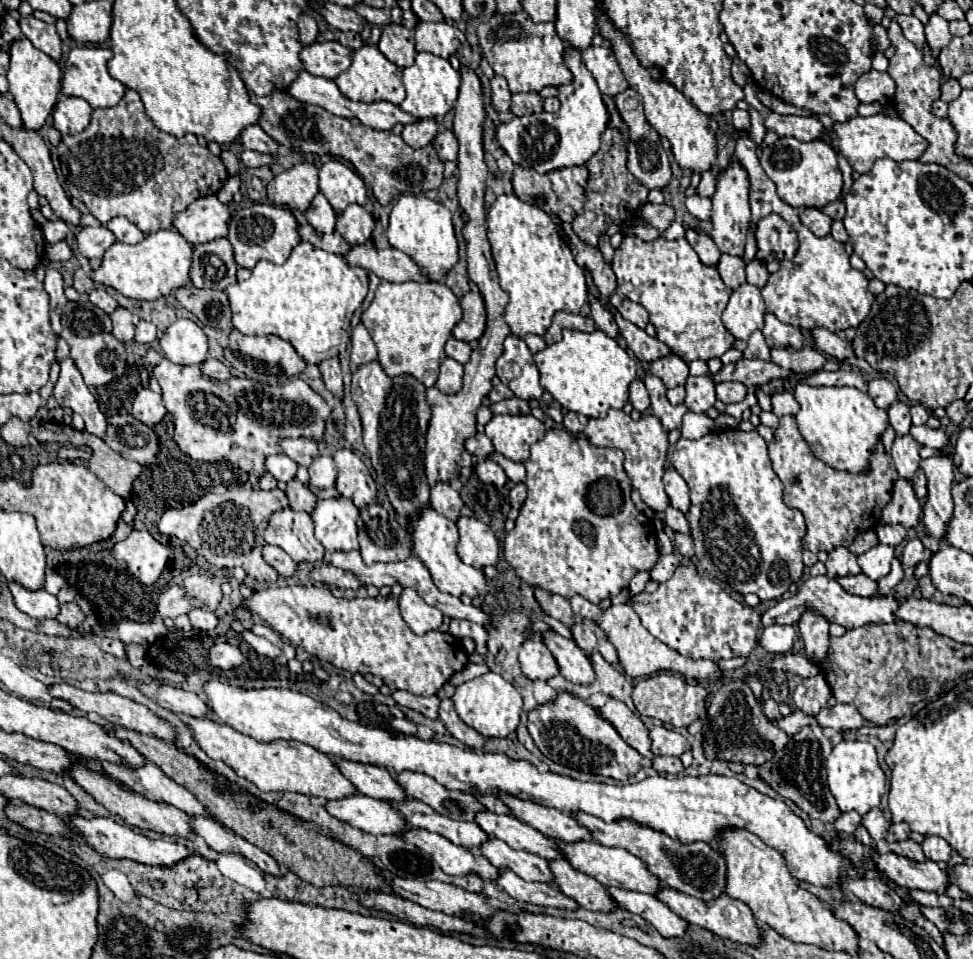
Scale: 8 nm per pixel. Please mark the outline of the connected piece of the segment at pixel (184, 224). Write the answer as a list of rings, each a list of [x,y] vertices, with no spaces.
[[[203,196],[173,216],[173,228],[193,246],[227,236],[229,210],[217,196]]]

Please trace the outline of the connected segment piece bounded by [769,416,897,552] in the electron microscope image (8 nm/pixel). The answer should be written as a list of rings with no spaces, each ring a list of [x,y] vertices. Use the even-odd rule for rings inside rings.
[[[783,416],[779,420],[775,438],[769,444],[769,458],[775,474],[785,486],[783,502],[801,510],[805,516],[807,534],[803,538],[803,546],[811,552],[831,552],[837,546],[849,546],[857,534],[869,530],[879,520],[883,506],[891,500],[891,488],[897,480],[895,468],[891,468],[891,458],[881,442],[871,456],[867,474],[839,472],[823,464],[813,456],[811,448],[807,448],[807,442],[799,434],[793,416]]]

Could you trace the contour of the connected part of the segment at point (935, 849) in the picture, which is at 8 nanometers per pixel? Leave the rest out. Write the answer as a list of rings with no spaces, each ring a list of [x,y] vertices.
[[[937,836],[925,838],[923,852],[927,860],[933,860],[933,862],[949,862],[951,858],[951,846],[943,838],[937,838]]]

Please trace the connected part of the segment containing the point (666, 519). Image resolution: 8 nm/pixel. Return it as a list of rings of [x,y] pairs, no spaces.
[[[669,506],[669,508],[663,512],[661,522],[657,522],[657,524],[655,524],[655,526],[657,526],[657,530],[661,530],[661,528],[663,528],[663,524],[667,524],[669,528],[673,528],[675,532],[681,532],[681,534],[687,534],[687,532],[689,532],[689,524],[687,524],[685,514],[683,514],[681,510],[673,508],[673,506]]]

